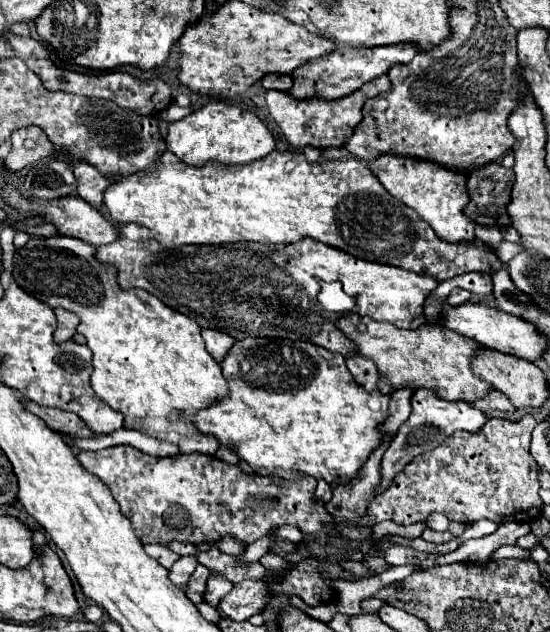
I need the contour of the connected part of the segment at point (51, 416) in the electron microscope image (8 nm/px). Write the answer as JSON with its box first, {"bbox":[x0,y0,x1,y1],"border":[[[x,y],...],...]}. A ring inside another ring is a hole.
{"bbox":[22,399,92,437],"border":[[[22,399],[22,405],[26,411],[38,415],[50,429],[58,433],[66,433],[70,437],[92,437],[92,431],[88,431],[82,419],[74,413],[66,413],[66,411],[52,409],[52,407],[42,407],[30,399]]]}

